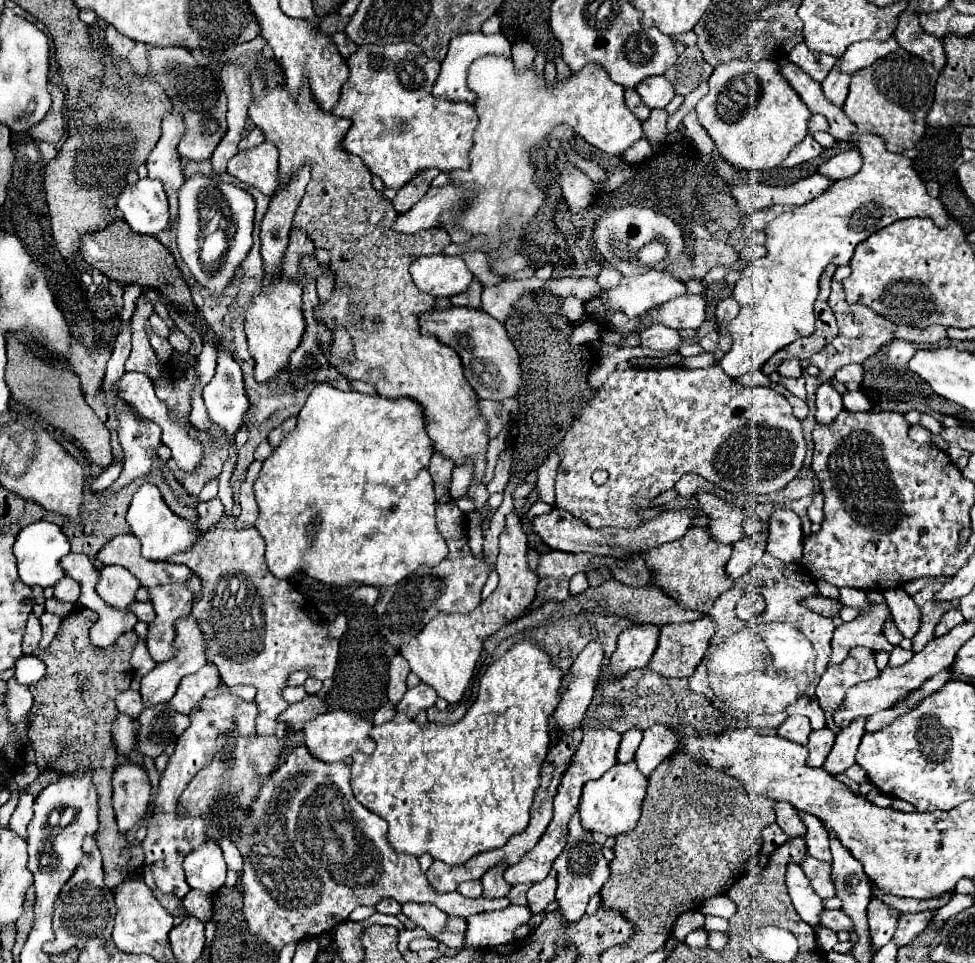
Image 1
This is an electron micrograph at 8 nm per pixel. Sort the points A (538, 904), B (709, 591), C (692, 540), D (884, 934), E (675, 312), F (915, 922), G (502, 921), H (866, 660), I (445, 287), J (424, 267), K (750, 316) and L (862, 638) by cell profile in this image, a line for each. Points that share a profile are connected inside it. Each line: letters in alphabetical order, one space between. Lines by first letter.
A
B C
D
E
F
G
H
I J
K
L

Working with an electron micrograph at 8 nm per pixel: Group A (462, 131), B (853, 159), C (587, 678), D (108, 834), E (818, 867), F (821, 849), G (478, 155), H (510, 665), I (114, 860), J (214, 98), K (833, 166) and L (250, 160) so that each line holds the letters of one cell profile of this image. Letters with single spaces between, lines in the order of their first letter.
A
B K
C
D I
E
F
G
H
J
L

